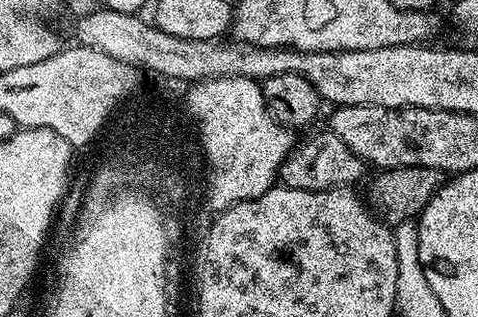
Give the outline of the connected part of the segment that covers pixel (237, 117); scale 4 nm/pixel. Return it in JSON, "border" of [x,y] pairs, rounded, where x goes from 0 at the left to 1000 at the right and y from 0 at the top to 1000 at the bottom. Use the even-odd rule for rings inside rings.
{"border":[[[450,240],[408,256],[397,284],[397,360],[416,451],[421,442],[427,461],[435,511],[435,631],[452,662],[556,612],[556,599],[579,577],[586,527],[623,451],[621,432],[611,432],[617,429],[613,407],[588,391],[561,344],[550,274],[519,240]]]}

